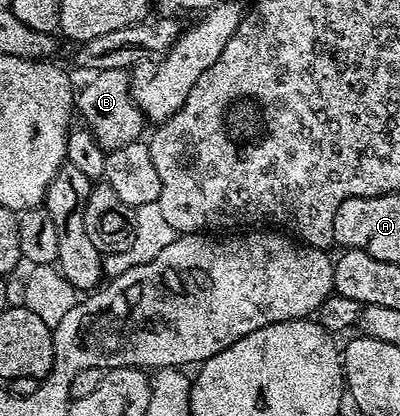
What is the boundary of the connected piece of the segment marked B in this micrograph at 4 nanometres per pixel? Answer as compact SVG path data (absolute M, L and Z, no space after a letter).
M105 69L94 72L91 79L77 91L77 115L85 124L88 131L108 152L113 149L121 149L121 145L140 142L144 138L143 126L145 120L141 109L133 101L131 96L131 76L124 69Z

